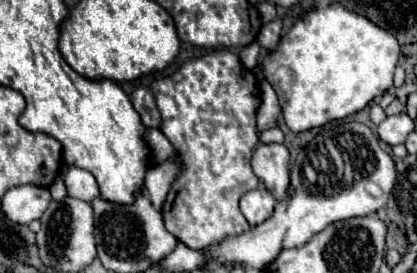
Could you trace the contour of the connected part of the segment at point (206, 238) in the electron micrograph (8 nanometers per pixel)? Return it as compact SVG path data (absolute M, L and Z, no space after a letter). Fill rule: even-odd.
M218 49L208 55L188 59L172 75L152 81L152 91L156 97L158 111L162 115L160 131L174 145L176 157L180 161L180 173L172 183L162 205L162 217L166 229L182 241L186 247L202 251L206 247L218 245L226 237L236 237L250 229L248 221L238 209L240 197L258 187L258 179L252 173L250 157L258 145L256 131L256 111L260 107L260 81L254 71L248 71L236 53L230 49Z

